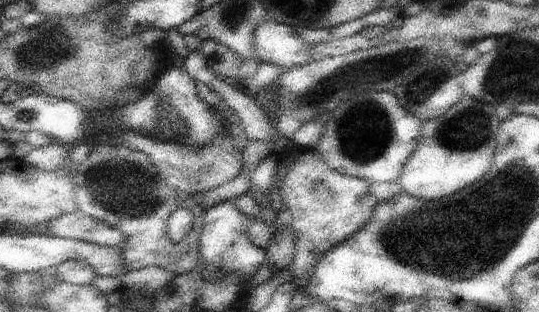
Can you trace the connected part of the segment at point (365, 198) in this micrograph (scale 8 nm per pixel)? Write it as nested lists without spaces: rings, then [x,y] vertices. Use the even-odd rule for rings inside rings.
[[[294,143],[293,160],[282,183],[284,202],[292,213],[294,257],[292,282],[303,291],[322,257],[338,243],[360,230],[379,200],[370,192],[370,182],[332,170],[313,150]]]

